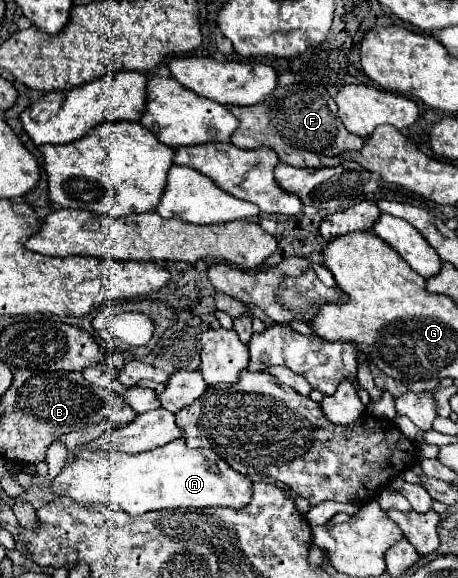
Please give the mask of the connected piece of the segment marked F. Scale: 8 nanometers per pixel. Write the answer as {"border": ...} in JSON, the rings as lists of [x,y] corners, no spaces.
{"border":[[[293,85],[289,89],[285,87],[277,87],[263,103],[259,105],[251,105],[251,107],[243,107],[243,117],[241,115],[241,107],[231,107],[231,113],[239,119],[239,127],[231,137],[231,143],[241,147],[241,149],[257,149],[257,147],[271,147],[277,155],[279,161],[289,163],[293,167],[321,167],[321,157],[337,157],[343,151],[359,151],[365,141],[353,133],[349,133],[345,129],[345,125],[341,123],[339,115],[337,115],[337,105],[331,99],[331,95],[327,93],[327,89],[321,87],[307,87],[307,85]]]}

